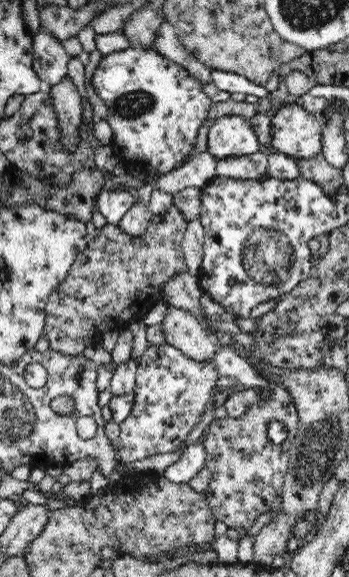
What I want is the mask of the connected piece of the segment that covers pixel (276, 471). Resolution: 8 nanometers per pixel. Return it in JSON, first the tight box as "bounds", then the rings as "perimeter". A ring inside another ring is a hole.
{"bounds":[204,384,299,530],"perimeter":[[[274,384],[275,385],[274,390],[271,390],[271,392],[267,392],[267,393],[271,393],[271,395],[273,395],[273,401],[267,401],[266,403],[263,403],[262,405],[259,405],[258,407],[253,407],[252,409],[249,409],[241,418],[231,418],[231,417],[227,417],[226,419],[215,419],[213,420],[209,427],[207,427],[207,430],[205,431],[205,435],[204,437],[204,447],[206,448],[206,467],[211,471],[212,477],[209,483],[209,486],[204,490],[204,493],[206,494],[206,499],[208,500],[209,506],[211,507],[211,510],[213,511],[214,517],[216,518],[217,521],[221,521],[224,522],[228,528],[233,528],[233,530],[239,530],[239,529],[243,529],[243,530],[249,530],[253,524],[255,524],[255,520],[257,520],[257,516],[259,516],[259,514],[263,514],[263,512],[265,512],[265,510],[269,510],[269,506],[271,506],[271,502],[273,502],[273,500],[275,500],[275,498],[277,498],[277,496],[281,496],[282,494],[282,490],[284,487],[284,478],[285,475],[287,474],[288,471],[288,460],[289,460],[289,451],[290,451],[290,439],[286,439],[284,442],[280,443],[280,444],[276,444],[273,443],[273,441],[271,441],[271,439],[269,439],[269,436],[267,435],[267,428],[268,426],[271,424],[271,422],[275,421],[279,421],[282,422],[284,424],[284,426],[286,427],[287,432],[289,432],[289,434],[292,436],[294,435],[297,430],[298,430],[298,420],[299,420],[299,415],[296,414],[296,408],[295,408],[295,403],[291,402],[291,398],[288,398],[288,394],[287,391],[283,390],[283,387],[278,386],[278,384]]]}

